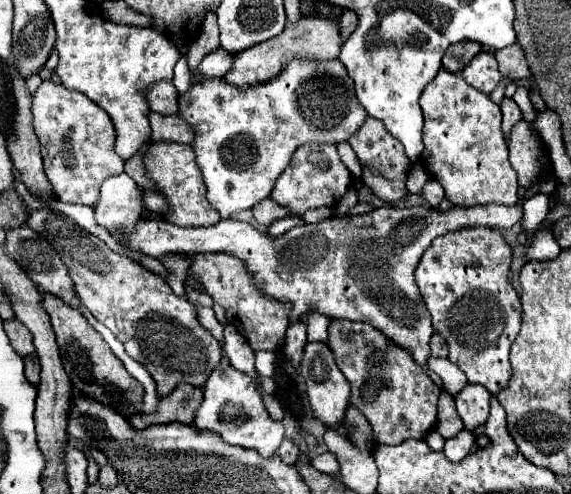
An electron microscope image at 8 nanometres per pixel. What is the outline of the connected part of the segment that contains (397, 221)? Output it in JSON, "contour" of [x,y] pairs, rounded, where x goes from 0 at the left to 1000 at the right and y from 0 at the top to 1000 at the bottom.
{"contour":[[[855,411],[855,415],[837,415],[837,419],[792,419],[792,423],[785,423],[785,427],[750,423],[750,419],[718,419],[718,423],[701,423],[701,419],[665,419],[665,423],[655,423],[651,431],[641,431],[641,435],[585,439],[585,443],[571,443],[571,447],[560,447],[560,451],[550,451],[550,455],[525,455],[525,460],[515,460],[515,464],[494,472],[490,480],[473,480],[469,472],[452,468],[452,464],[441,460],[438,451],[424,451],[424,447],[410,447],[410,443],[403,443],[403,447],[385,447],[385,451],[378,451],[378,455],[371,455],[371,460],[312,460],[312,455],[294,451],[294,447],[249,443],[249,447],[242,447],[242,451],[235,455],[235,468],[231,468],[231,472],[221,472],[221,468],[214,472],[214,464],[207,464],[207,472],[221,484],[221,500],[228,500],[231,508],[249,508],[249,512],[256,512],[256,516],[263,516],[263,520],[280,520],[280,516],[287,516],[287,512],[329,512],[329,516],[333,516],[333,512],[336,512],[336,516],[343,516],[343,512],[403,512],[403,516],[417,520],[417,524],[427,532],[427,540],[431,540],[431,549],[441,557],[441,569],[445,569],[445,577],[448,577],[452,589],[459,589],[462,597],[469,597],[469,601],[476,601],[476,605],[501,609],[501,613],[511,617],[511,630],[508,630],[508,642],[504,642],[508,654],[536,650],[536,638],[539,638],[543,630],[557,630],[557,634],[564,634],[564,638],[574,642],[574,646],[609,646],[609,650],[644,654],[644,658],[651,658],[655,666],[662,666],[665,674],[673,674],[690,698],[711,706],[711,711],[722,719],[722,727],[725,727],[725,731],[750,755],[750,763],[757,763],[760,755],[750,747],[750,727],[753,727],[753,698],[750,698],[750,694],[753,694],[753,682],[757,682],[760,666],[757,666],[753,634],[750,634],[750,626],[746,626],[746,617],[743,617],[743,605],[739,605],[739,597],[736,597],[736,589],[732,589],[732,581],[729,581],[729,569],[725,569],[725,545],[732,540],[736,516],[753,500],[753,492],[760,488],[760,480],[767,480],[767,476],[774,476],[774,472],[799,468],[799,464],[813,464],[813,460],[893,464],[893,460],[900,460],[900,455],[914,443],[914,435],[918,435],[918,427],[914,427],[911,415],[886,419],[886,415],[872,415],[872,411]]]}

